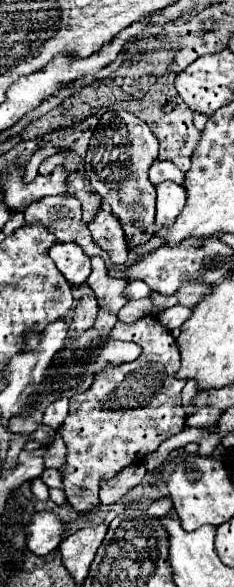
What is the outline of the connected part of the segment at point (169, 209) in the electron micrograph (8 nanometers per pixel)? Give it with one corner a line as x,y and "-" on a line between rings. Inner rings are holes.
162,182
156,186
156,224
172,226
186,202
186,190
176,182

